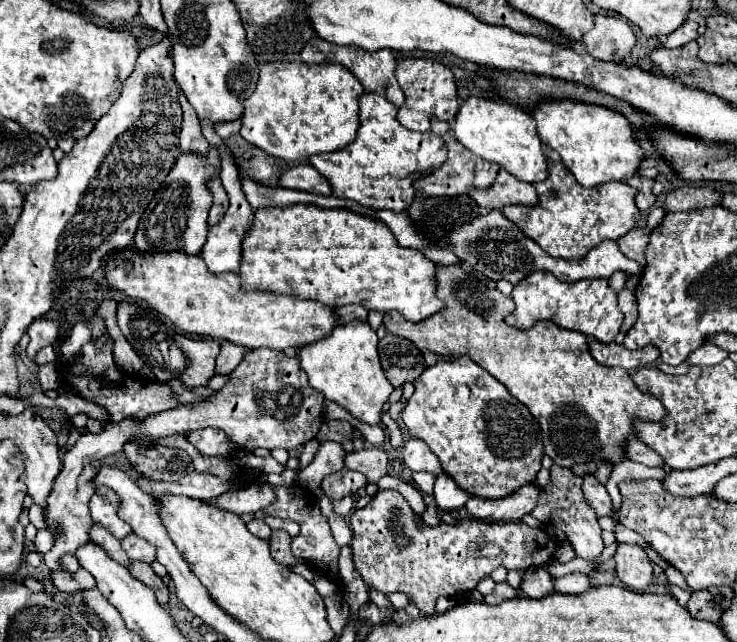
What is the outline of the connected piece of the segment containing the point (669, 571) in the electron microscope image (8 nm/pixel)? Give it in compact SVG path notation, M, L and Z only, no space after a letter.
M669 566L666 569L665 574L667 575L667 579L669 580L671 584L676 585L680 587L681 589L692 593L691 589L686 584L683 575L673 566Z

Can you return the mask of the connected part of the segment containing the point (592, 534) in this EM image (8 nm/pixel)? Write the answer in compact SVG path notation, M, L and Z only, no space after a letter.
M557 465L551 467L551 483L545 489L541 489L539 503L533 509L533 517L537 517L545 525L559 527L567 535L571 545L575 547L577 557L591 561L591 563L595 563L601 557L605 545L603 545L603 539L601 539L601 527L597 523L597 515L583 499L581 477L575 477L571 473L571 469L557 467Z

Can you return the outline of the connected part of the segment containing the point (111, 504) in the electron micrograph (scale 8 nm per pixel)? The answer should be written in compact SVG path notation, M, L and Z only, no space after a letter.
M107 487L97 489L89 501L93 523L103 523L103 527L107 527L111 535L115 535L117 539L123 539L125 535L131 533L131 525L117 517L117 505L119 505L119 499Z

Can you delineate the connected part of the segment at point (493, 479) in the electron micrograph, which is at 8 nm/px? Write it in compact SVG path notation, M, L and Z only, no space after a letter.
M443 359L433 367L427 367L415 381L415 393L401 417L411 437L425 441L439 457L441 469L473 497L503 499L519 491L523 485L535 483L545 455L537 419L495 377L471 359Z

